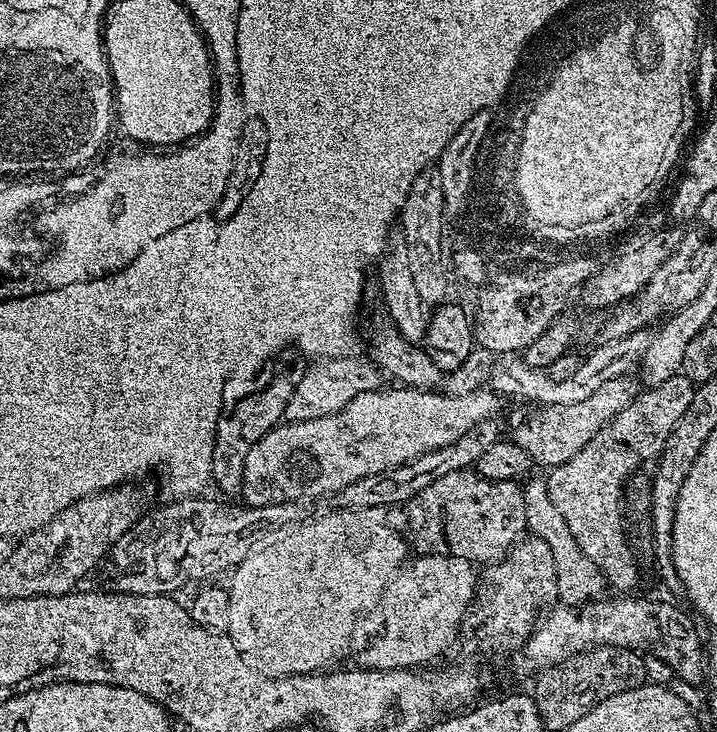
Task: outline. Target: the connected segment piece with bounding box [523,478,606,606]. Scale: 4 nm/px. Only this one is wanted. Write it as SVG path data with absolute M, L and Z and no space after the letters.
M547 479L531 480L527 481L529 484L523 485L524 500L528 503L526 528L531 535L542 538L542 542L546 542L546 546L550 546L550 550L554 553L554 570L558 574L559 603L564 606L584 606L603 597L604 588L606 589L604 576L598 570L598 566L594 566L594 562L590 562L590 558L582 554L577 539L574 538L574 534L570 534L570 526L566 526L566 518L562 518L558 506L550 502Z

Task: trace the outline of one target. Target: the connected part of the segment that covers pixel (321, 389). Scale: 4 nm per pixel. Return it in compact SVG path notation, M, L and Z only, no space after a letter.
M352 356L327 357L315 361L309 369L301 373L301 378L295 386L294 394L290 396L284 417L289 422L309 421L313 418L326 417L337 413L353 401L358 394L375 392L382 385L383 371L373 362L360 360Z

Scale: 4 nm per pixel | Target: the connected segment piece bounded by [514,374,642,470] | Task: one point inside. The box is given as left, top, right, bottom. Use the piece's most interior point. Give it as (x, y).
(552, 436)

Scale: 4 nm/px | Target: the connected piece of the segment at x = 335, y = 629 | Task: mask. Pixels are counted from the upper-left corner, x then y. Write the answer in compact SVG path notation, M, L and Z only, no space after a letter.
M384 508L328 510L323 513L325 516L309 519L249 552L246 559L236 565L231 573L232 585L226 588L229 594L226 632L241 652L259 662L269 673L282 676L319 673L331 665L328 663L335 656L342 655L352 636L356 615L383 597L384 589L409 559L409 541L392 529L386 513Z

